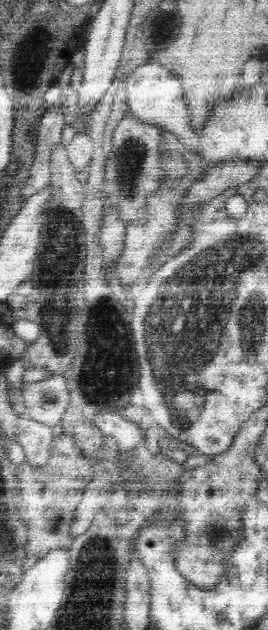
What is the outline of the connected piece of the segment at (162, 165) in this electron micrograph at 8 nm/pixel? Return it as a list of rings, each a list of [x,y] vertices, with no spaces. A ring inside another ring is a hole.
[[[128,112],[118,123],[112,137],[112,152],[104,170],[102,188],[105,199],[104,211],[116,209],[118,217],[126,223],[143,223],[147,217],[145,204],[147,198],[157,189],[164,174],[178,178],[188,172],[186,164],[178,156],[160,155],[161,129],[152,123],[140,122]],[[168,158],[168,160],[166,160]]]

